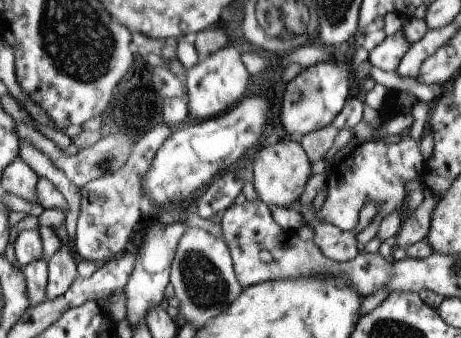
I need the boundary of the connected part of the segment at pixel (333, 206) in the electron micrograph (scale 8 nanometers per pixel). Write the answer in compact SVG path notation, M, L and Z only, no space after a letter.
M368 140L359 143L350 153L340 160L333 161L325 171L325 198L319 210L312 209L311 203L302 206L299 201L292 202L289 207L301 215L304 225L330 224L340 231L350 232L356 225L358 214L365 201L374 200L379 203L374 219L355 234L355 239L364 245L376 235L381 219L395 210L402 211L405 205L406 189L404 183L422 175L426 161L420 156L415 143L401 142L392 145L383 140Z

